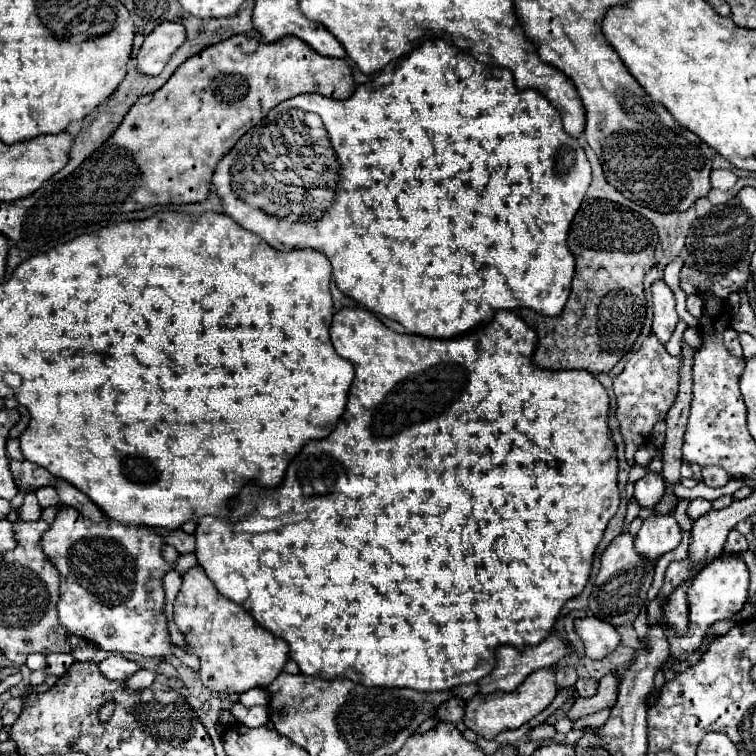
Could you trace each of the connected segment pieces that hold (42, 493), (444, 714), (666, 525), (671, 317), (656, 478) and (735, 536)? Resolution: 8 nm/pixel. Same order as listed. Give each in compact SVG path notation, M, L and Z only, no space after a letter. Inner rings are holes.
M52 486L38 488L38 490L36 490L36 496L38 496L38 502L40 502L40 506L42 506L42 508L58 506L58 504L60 504L58 494L56 494L56 488L52 488Z
M450 698L448 702L444 702L444 704L438 708L436 718L438 718L438 720L444 720L444 722L456 724L456 722L460 722L462 716L464 716L464 704L466 704L464 700ZM460 704L462 704L462 708L460 708Z
M652 512L652 516L648 516L642 522L642 528L636 536L636 550L648 560L656 562L664 552L674 550L680 542L682 542L682 530L674 514Z
M664 280L654 282L652 286L652 298L654 298L654 322L652 322L652 334L666 344L678 324L676 314L676 302L672 290L666 286Z
M650 472L642 480L636 482L634 498L640 508L654 508L658 504L658 500L662 500L664 492L666 492L666 486L664 486L664 480L660 478L660 474Z
M732 530L732 532L728 534L726 544L724 544L724 552L734 554L734 552L746 552L746 550L748 550L748 542L746 542L746 538L744 538L738 530Z

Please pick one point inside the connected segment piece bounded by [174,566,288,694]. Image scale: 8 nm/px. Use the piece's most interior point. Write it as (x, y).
(237, 654)

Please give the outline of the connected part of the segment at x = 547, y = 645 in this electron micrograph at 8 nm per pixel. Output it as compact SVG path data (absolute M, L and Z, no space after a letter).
M556 632L548 634L540 644L536 646L530 646L530 648L524 648L518 650L514 646L500 646L496 650L496 668L486 676L482 678L478 684L480 684L480 692L482 694L492 694L492 692L514 692L514 688L518 688L518 684L522 684L522 680L526 680L526 676L530 676L530 672L534 670L542 670L542 668L552 668L560 658L564 658L566 654L570 654L568 650L568 644L564 642L564 638L560 638Z

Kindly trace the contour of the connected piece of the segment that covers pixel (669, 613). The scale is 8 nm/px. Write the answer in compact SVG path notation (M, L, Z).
M692 578L680 584L672 594L670 602L664 608L664 620L670 628L676 628L678 632L686 632L686 620L688 620L688 604L686 604L686 590L690 586Z

